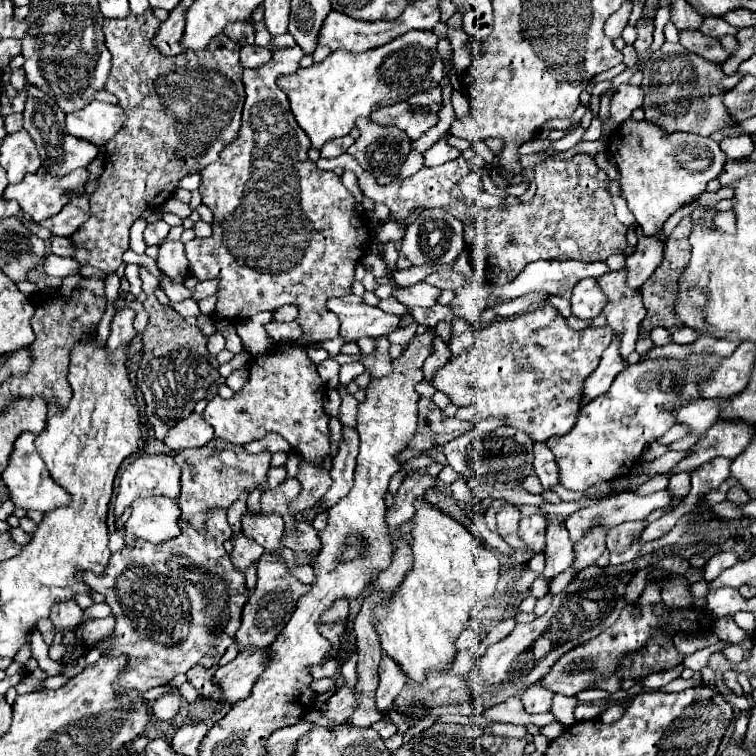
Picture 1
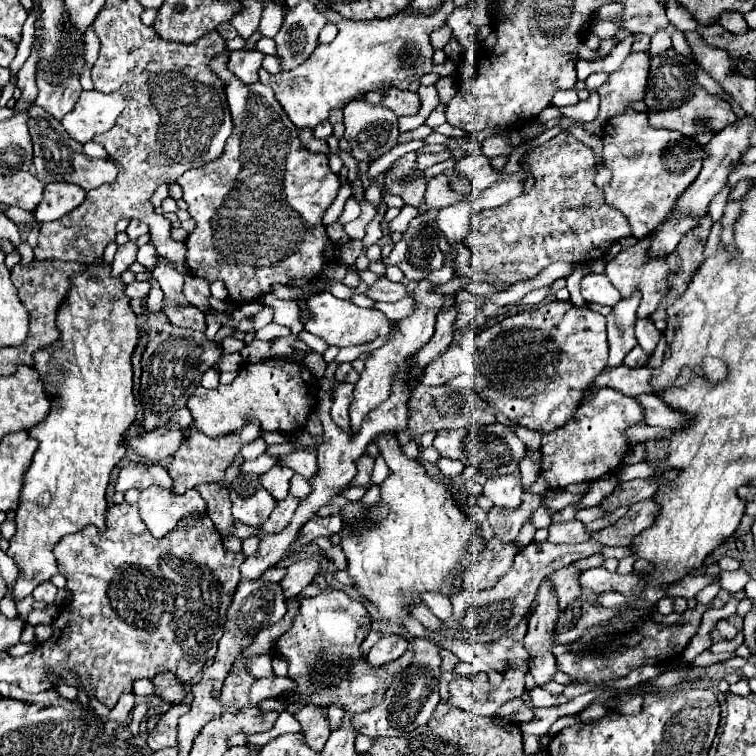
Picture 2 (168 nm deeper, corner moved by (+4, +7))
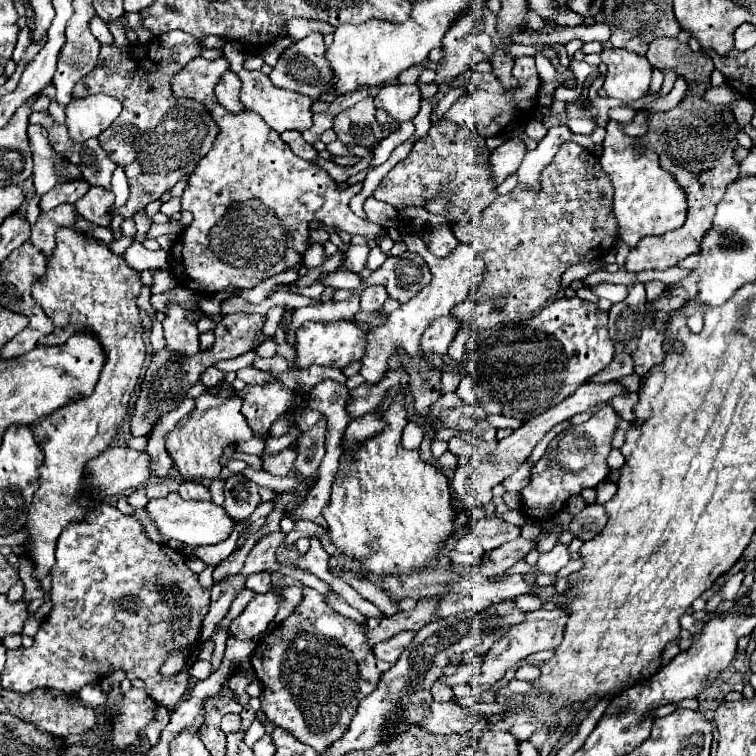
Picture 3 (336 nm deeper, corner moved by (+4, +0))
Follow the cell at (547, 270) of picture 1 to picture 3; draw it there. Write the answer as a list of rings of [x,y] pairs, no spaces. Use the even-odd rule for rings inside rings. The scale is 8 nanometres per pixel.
[[[449,315],[449,317],[439,317],[423,335],[421,339],[421,349],[429,349],[429,351],[437,351],[441,355],[447,353],[449,343],[453,341],[453,337],[457,335],[459,329],[459,319]]]

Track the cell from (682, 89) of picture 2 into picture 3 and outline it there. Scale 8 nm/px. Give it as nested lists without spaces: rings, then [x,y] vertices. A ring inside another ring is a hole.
[[[641,109],[637,111],[633,123],[625,125],[625,133],[631,135],[631,137],[641,137],[647,133],[647,119],[649,119],[649,111],[647,109]]]

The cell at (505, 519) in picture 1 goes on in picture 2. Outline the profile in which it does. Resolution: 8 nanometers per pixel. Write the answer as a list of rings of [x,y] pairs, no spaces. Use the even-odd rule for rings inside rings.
[[[519,470],[513,474],[507,474],[507,476],[489,478],[483,486],[483,494],[489,500],[493,500],[493,504],[497,504],[497,506],[517,508],[521,504],[521,494],[523,494]]]

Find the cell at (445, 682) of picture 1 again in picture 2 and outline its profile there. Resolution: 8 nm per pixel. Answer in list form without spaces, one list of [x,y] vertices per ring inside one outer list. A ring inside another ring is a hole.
[[[325,588],[317,596],[305,598],[291,628],[275,642],[275,654],[287,660],[287,676],[295,680],[293,698],[317,708],[339,704],[349,714],[367,712],[371,706],[379,704],[391,680],[401,668],[411,664],[411,656],[403,654],[381,668],[371,666],[361,654],[361,642],[367,638],[371,624],[373,620],[367,608],[341,590]]]

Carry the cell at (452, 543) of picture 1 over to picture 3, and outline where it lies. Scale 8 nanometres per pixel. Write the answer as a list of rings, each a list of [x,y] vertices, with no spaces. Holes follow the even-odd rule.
[[[397,395],[383,419],[389,423],[387,429],[373,439],[365,441],[361,449],[355,453],[355,461],[351,461],[353,455],[343,453],[339,473],[335,475],[331,501],[323,509],[323,517],[329,525],[329,537],[331,543],[337,547],[337,553],[351,555],[351,559],[361,563],[361,571],[377,585],[383,585],[383,579],[387,575],[407,575],[413,571],[421,571],[431,567],[439,553],[445,549],[449,537],[453,535],[453,521],[455,511],[451,507],[453,497],[449,489],[447,477],[441,473],[441,469],[427,465],[421,461],[419,451],[407,451],[401,445],[401,431],[409,423],[403,395]],[[371,543],[377,545],[375,553],[371,551]]]

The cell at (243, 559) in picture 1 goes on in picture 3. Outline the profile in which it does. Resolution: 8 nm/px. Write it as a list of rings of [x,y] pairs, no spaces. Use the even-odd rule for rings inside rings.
[[[187,481],[187,483],[183,483],[177,491],[179,491],[179,495],[183,495],[183,497],[193,497],[193,499],[199,499],[199,501],[211,501],[211,491],[209,491],[209,487],[201,485],[199,481]]]

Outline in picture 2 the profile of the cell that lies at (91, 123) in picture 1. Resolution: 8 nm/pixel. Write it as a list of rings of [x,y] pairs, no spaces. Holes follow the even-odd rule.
[[[91,90],[79,94],[73,112],[69,112],[61,120],[61,124],[73,140],[85,144],[95,134],[111,130],[121,112],[123,112],[123,96],[119,96],[119,92],[103,94]]]

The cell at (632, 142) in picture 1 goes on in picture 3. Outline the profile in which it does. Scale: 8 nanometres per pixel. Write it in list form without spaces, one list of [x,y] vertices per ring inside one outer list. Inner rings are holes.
[[[615,121],[607,123],[599,165],[613,183],[613,213],[619,223],[619,237],[631,249],[647,235],[663,235],[683,227],[687,215],[685,191],[675,183],[673,175],[663,173],[659,155],[649,147],[637,147],[635,139],[625,135],[623,127]]]

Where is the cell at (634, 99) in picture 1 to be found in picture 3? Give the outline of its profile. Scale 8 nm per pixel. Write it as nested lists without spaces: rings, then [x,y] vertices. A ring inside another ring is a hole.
[[[611,47],[601,51],[601,61],[607,65],[603,89],[609,97],[631,103],[649,93],[651,63],[647,57]]]

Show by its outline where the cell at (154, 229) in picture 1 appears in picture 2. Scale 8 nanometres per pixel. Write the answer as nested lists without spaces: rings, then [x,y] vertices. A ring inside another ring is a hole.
[[[129,220],[129,226],[127,226],[125,232],[129,234],[131,240],[137,240],[141,234],[147,234],[149,228],[147,228],[147,224],[141,222],[141,220]]]

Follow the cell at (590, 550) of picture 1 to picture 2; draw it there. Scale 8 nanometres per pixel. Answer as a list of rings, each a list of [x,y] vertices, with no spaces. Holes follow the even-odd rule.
[[[567,566],[567,568],[561,568],[559,572],[553,572],[549,578],[551,578],[551,584],[557,592],[557,600],[559,600],[559,608],[567,608],[567,604],[571,604],[579,594],[581,594],[581,588],[579,584],[575,584],[575,572],[579,572],[575,566]]]

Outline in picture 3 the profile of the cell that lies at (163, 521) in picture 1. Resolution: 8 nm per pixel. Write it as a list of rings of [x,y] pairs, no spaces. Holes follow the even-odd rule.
[[[169,493],[163,499],[151,499],[145,507],[149,521],[155,523],[157,531],[165,541],[179,541],[183,545],[215,545],[227,539],[233,531],[233,521],[225,509],[211,501],[185,501],[179,493]]]

